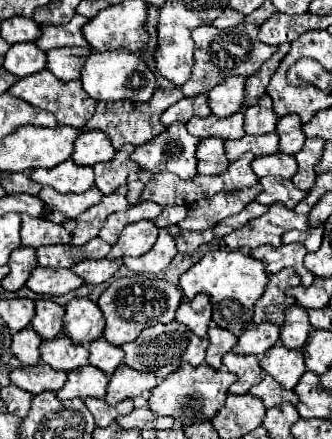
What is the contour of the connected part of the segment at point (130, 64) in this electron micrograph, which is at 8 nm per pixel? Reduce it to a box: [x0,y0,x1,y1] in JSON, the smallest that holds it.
[81,49,155,101]

